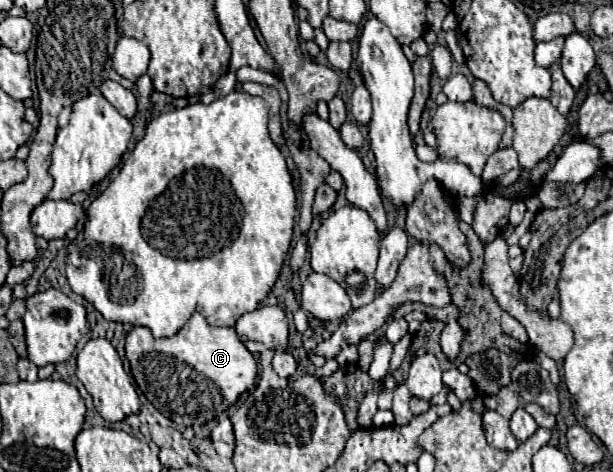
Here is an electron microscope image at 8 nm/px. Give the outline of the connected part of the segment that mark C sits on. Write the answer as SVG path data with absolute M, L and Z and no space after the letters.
M194 314L186 326L170 338L156 340L148 328L134 328L126 336L126 358L132 376L148 402L166 418L182 426L202 426L214 420L232 406L240 394L254 388L258 376L258 362L240 342L236 330L214 328L202 314Z

